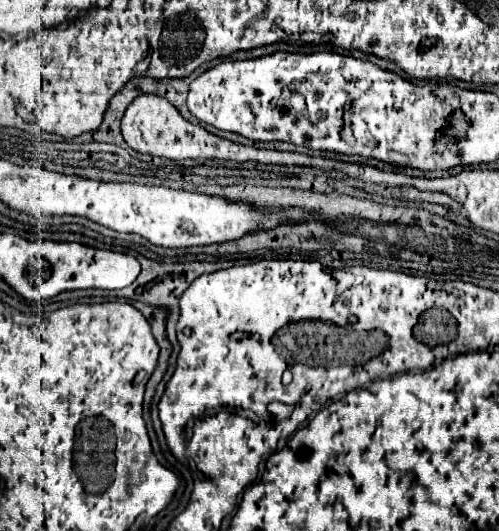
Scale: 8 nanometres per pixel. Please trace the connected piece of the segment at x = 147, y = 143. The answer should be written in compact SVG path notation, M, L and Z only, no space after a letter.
M141 94L129 104L129 108L125 110L121 118L121 132L123 132L125 142L133 150L151 154L151 156L169 158L169 160L195 158L231 160L232 157L233 142L221 140L219 136L207 132L199 124L191 124L177 112L177 108L169 100L155 94Z

